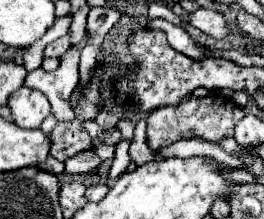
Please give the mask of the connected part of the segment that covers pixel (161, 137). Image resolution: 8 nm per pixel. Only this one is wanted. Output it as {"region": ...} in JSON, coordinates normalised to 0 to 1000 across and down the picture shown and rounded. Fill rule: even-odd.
{"region":[[[795,429],[773,447],[735,447],[735,438],[697,438],[667,484],[621,484],[621,493],[591,493],[561,521],[553,557],[561,557],[561,667],[583,685],[606,685],[621,667],[659,658],[667,639],[689,630],[697,603],[735,603],[742,630],[788,639],[788,648],[833,648],[833,630],[879,621],[886,612],[886,575],[924,539],[924,502],[909,484],[894,484],[871,447],[826,438],[826,429]]]}

